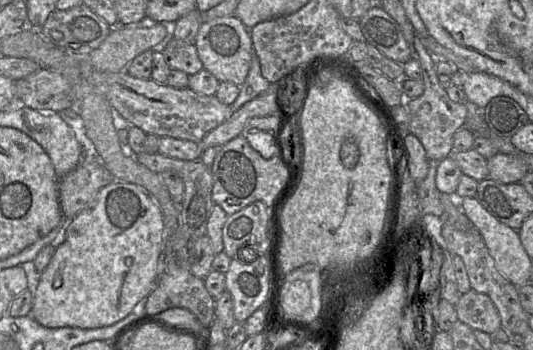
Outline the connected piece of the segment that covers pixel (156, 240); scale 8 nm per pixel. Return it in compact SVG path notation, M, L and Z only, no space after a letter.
M112 181L101 188L96 197L72 219L65 238L57 247L49 264L41 274L37 290L33 297L31 316L46 328L74 327L82 329L96 329L111 326L127 317L139 308L143 311L143 302L158 283L157 265L159 256L164 251L163 240L164 222L161 209L153 196L141 186L128 182Z

